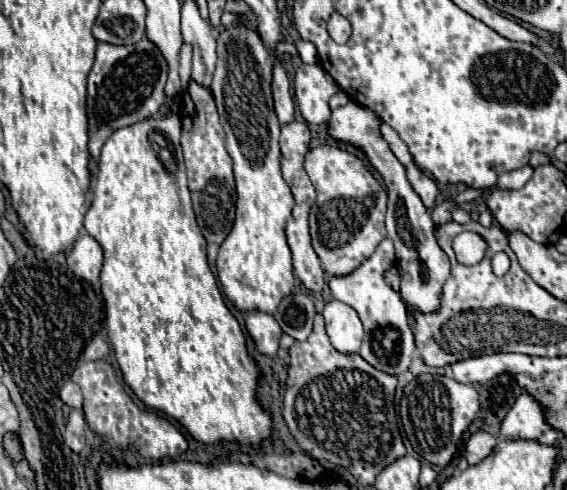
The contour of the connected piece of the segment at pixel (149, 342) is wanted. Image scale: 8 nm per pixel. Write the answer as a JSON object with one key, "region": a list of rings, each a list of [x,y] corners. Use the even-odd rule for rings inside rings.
{"region":[[[152,117],[112,133],[102,147],[84,229],[104,249],[100,283],[106,303],[108,339],[114,347],[122,377],[136,397],[146,407],[174,417],[204,445],[220,441],[236,441],[250,447],[272,445],[272,415],[256,397],[256,387],[262,377],[260,367],[250,359],[240,323],[226,307],[216,277],[208,267],[206,239],[200,233],[190,203],[178,117]],[[156,133],[166,137],[174,147],[178,165],[174,173],[164,169],[154,151],[152,137]]]}

